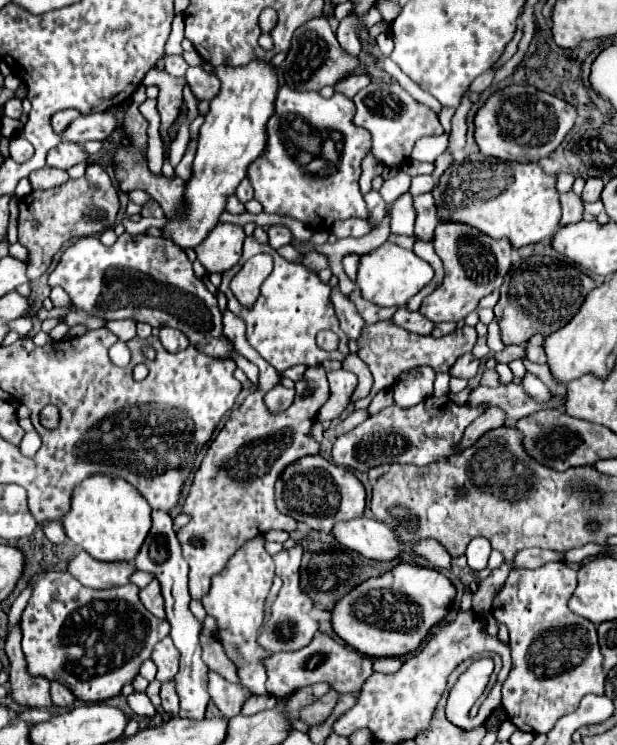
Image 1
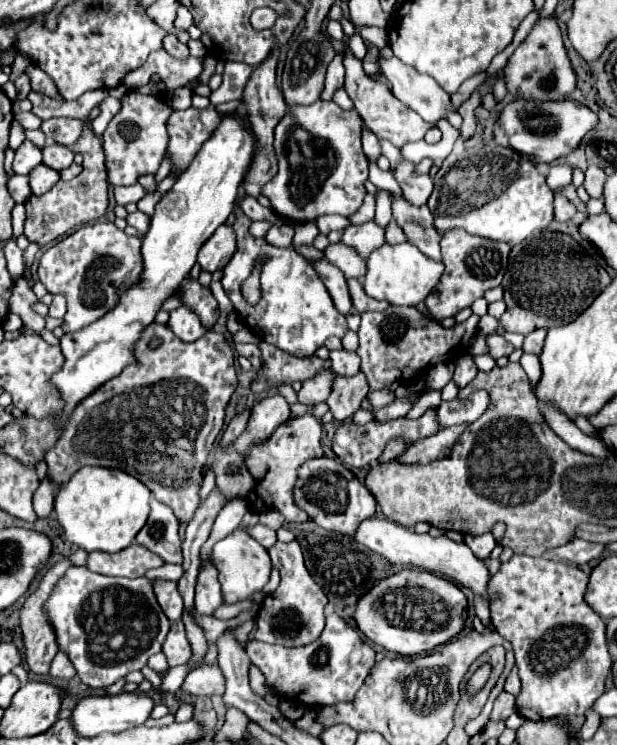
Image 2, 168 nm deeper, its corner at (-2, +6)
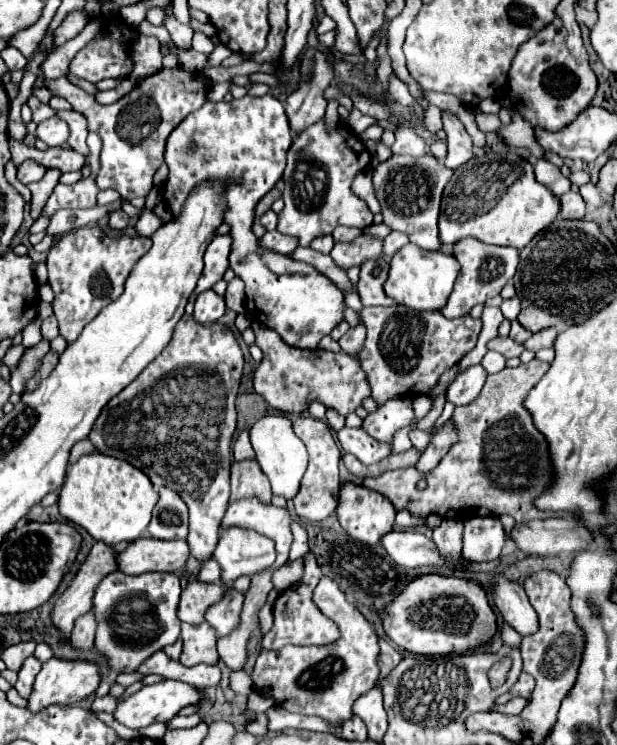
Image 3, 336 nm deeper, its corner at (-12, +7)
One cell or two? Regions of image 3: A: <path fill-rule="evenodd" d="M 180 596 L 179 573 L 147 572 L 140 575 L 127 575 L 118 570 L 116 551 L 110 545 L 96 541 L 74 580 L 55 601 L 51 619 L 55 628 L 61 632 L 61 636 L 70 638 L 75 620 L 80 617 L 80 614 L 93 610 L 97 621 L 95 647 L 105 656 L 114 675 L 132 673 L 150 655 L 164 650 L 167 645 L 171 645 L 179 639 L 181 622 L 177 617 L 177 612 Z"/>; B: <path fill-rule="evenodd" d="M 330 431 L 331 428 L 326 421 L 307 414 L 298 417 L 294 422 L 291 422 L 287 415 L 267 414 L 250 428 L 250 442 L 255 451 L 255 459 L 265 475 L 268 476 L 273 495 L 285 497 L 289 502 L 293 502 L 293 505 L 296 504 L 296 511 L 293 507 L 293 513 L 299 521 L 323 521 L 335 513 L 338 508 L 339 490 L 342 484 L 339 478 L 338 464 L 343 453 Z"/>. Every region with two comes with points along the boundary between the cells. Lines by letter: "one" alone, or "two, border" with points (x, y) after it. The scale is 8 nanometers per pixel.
A: two, border (117, 570), (110, 572), (95, 588), (92, 597), (93, 609)
B: two, border (293, 422), (293, 432), (301, 440), (308, 456), (306, 469), (300, 479), (293, 502)

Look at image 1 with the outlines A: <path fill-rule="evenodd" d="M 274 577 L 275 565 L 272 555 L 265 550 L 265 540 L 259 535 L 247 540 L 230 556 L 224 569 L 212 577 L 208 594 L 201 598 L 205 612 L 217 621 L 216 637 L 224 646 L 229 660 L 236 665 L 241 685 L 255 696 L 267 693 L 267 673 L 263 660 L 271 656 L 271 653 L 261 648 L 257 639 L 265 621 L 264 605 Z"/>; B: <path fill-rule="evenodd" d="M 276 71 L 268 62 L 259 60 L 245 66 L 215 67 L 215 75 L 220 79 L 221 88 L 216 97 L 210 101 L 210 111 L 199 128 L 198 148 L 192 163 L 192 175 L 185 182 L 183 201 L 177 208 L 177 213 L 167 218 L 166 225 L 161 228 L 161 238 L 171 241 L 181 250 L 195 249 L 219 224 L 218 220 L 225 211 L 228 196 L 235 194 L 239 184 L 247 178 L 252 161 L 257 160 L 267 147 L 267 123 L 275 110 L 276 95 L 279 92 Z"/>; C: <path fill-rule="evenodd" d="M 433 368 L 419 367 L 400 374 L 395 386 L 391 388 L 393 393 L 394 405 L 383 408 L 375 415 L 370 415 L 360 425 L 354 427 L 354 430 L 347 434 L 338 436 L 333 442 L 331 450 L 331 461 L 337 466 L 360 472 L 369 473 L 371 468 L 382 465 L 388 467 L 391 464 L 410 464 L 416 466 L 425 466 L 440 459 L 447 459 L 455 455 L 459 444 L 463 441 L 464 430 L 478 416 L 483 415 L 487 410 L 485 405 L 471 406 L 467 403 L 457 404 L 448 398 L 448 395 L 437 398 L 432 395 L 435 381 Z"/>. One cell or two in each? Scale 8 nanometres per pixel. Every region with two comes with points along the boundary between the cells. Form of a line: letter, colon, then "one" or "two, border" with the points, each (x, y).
A: one
B: one
C: two, border (431, 395), (428, 395), (412, 407), (394, 405)

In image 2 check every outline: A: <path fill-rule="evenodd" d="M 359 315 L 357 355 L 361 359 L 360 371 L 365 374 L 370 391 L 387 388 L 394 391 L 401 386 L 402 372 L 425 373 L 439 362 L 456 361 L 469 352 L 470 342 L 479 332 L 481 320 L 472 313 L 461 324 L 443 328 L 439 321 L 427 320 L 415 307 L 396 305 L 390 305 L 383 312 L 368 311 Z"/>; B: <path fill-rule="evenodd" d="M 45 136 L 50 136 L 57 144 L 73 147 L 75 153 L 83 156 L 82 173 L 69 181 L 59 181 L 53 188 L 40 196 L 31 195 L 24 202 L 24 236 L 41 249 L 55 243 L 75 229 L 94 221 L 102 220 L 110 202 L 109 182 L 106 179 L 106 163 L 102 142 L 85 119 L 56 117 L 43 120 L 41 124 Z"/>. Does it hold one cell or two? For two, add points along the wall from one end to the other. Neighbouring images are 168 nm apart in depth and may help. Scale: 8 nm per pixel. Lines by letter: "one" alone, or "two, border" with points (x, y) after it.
A: one
B: two, border (88, 123), (81, 135), (74, 146)

